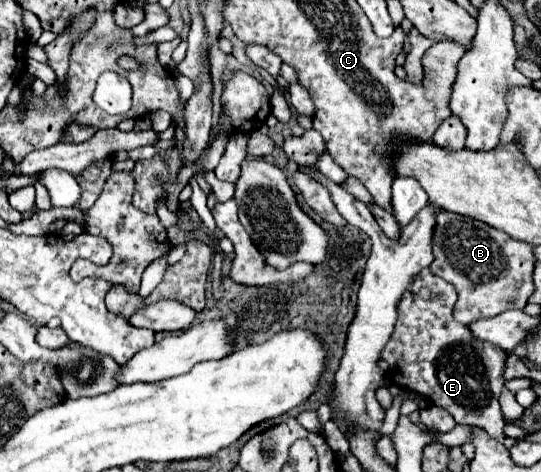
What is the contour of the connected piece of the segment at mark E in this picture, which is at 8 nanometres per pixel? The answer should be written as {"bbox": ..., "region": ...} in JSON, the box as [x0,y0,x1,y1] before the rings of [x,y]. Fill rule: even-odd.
{"bbox":[381,268,519,448],"region":[[[429,268],[421,270],[405,290],[405,296],[401,296],[395,330],[381,352],[381,360],[389,364],[393,384],[417,392],[435,406],[445,408],[457,424],[485,428],[489,436],[499,440],[505,448],[511,448],[519,440],[503,436],[503,414],[499,406],[507,352],[477,340],[467,326],[455,322],[455,302],[457,292],[453,284],[433,276]]]}

